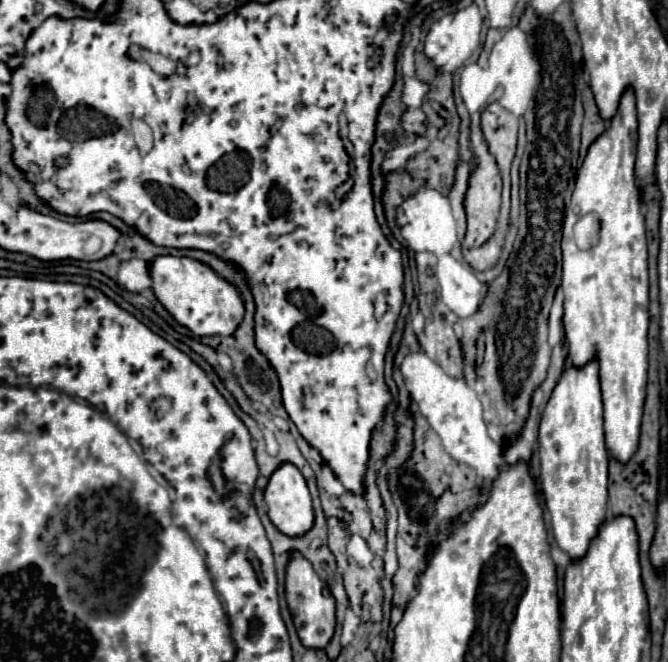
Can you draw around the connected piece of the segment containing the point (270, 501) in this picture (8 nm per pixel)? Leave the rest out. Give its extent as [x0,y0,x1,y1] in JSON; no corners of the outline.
[265,463,315,537]

